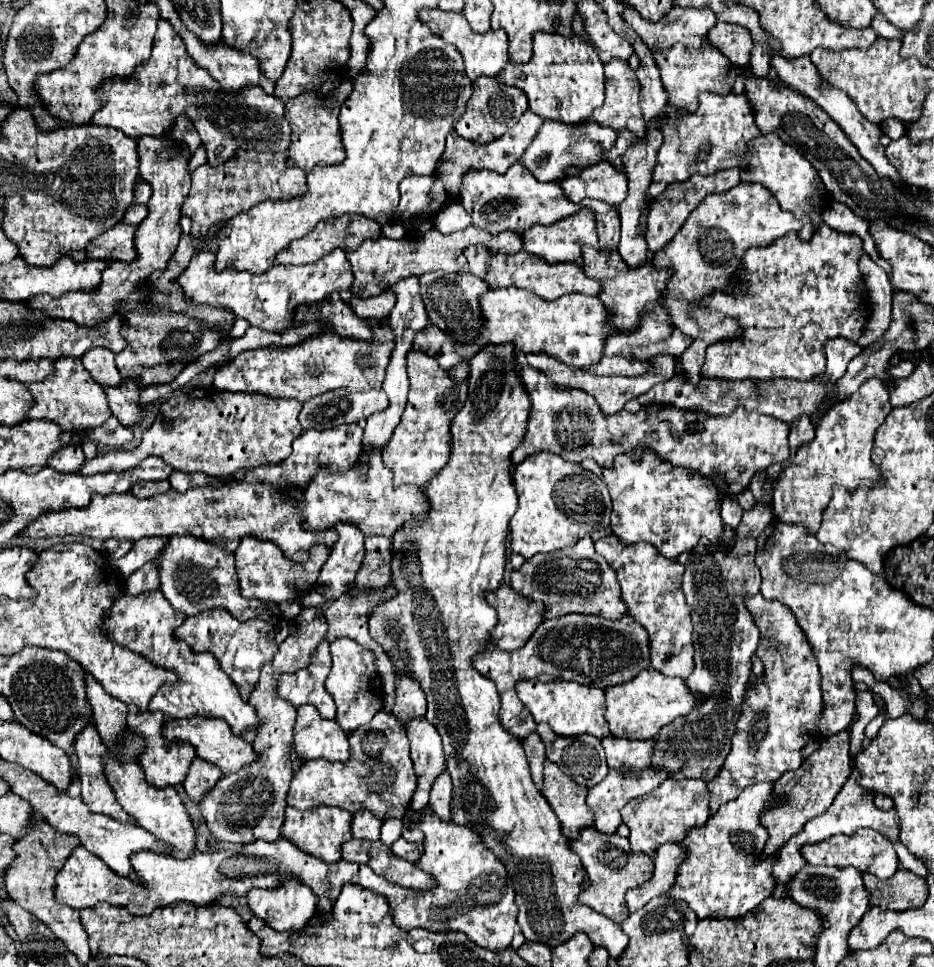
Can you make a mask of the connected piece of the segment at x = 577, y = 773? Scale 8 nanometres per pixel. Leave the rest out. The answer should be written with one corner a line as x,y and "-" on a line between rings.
542,726
536,730
546,746
546,758
556,762
562,772
572,776
578,784
592,788
608,774
606,756
600,740
594,736
578,736
564,740
556,734
542,734

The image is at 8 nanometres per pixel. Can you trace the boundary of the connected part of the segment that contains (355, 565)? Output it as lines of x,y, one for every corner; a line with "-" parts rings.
336,522
334,530
340,534
340,540
318,578
318,592
330,600
348,592
348,580
356,578
364,560
364,534
354,524
342,522

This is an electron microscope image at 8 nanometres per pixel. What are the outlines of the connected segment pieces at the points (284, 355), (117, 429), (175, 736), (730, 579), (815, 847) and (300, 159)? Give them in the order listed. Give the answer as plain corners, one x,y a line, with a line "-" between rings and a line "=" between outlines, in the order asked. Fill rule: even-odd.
368,318
368,326
374,334
372,342
340,336
326,330
292,348
268,346
246,350
238,354
228,366
216,370
214,388
224,392
264,394
268,398
292,398
298,402
308,402
314,396
338,388
350,388
356,392
372,388
380,390
386,376
386,366
390,362
390,354
396,344
396,336
392,334
390,322
386,318
=
112,416
100,428
92,430
92,434
88,434
88,438
94,438
98,444
106,444
106,446
120,448
124,444
130,444
134,440
134,434
=
168,718
162,726
162,736
166,742
192,744
202,760
216,764
224,774
232,774
256,758
252,744
248,744
244,738
236,740
232,736
232,732
228,732
228,726
224,724
224,720
216,720
216,718
182,718
182,720
180,718
=
752,538
736,540
734,548
728,552
722,546
708,544
708,540
700,540
686,562
682,588
686,602
692,608
692,640
696,650
694,670
686,678
686,684
690,690
698,690
706,696
688,716
666,724
654,740
650,766
664,768
668,778
712,780
730,752
730,740
746,694
744,684
748,682
752,668
750,656
760,642
760,630
744,604
744,598
758,594
760,588
760,570
754,564
754,552
756,540
=
862,828
860,832
854,832
850,836
836,834
822,842
804,846
802,856
806,858
806,862
816,864
816,866
838,866
838,868
854,866
860,872
870,872
870,874
878,876
880,880
894,876
894,872
898,870
898,856
894,852
894,846
888,844
888,840
884,840
884,836
880,836
880,832
872,832
870,828
=
340,78
336,84
324,84
318,92
300,94
296,96
296,100
288,100
285,103
285,116
292,127
292,146
288,150
288,158
304,172
310,172
314,166
332,166
344,160
346,152
340,138
338,112
350,92
352,80

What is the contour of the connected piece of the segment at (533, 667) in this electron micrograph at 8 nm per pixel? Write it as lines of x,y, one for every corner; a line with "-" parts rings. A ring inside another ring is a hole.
568,614
554,620
544,620
532,638
520,650
506,652
498,646
492,646
488,652
482,652
474,660
474,668
494,680
498,694
502,698
500,722
508,732
526,738
536,730
536,722
528,708
516,696
516,684
520,680
572,680
578,684
608,688
616,684
624,684
632,680
638,672
650,666
650,646
648,634
644,628
632,620
632,616
624,616
620,620
606,620
602,616
584,616
584,614

